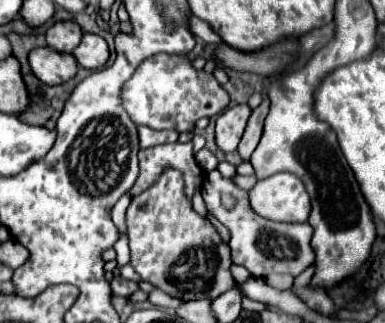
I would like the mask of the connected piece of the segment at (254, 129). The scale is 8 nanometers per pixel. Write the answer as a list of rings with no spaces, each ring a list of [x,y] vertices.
[[[268,81],[264,83],[264,101],[258,109],[252,111],[250,119],[248,119],[248,125],[246,125],[246,131],[242,135],[242,141],[238,145],[238,155],[242,157],[242,161],[248,161],[252,151],[256,149],[260,137],[262,137],[262,127],[264,127],[264,119],[268,115],[268,97],[266,97],[266,87],[268,87]]]

